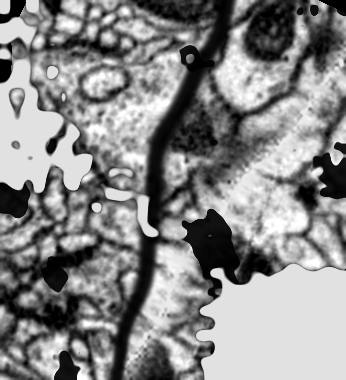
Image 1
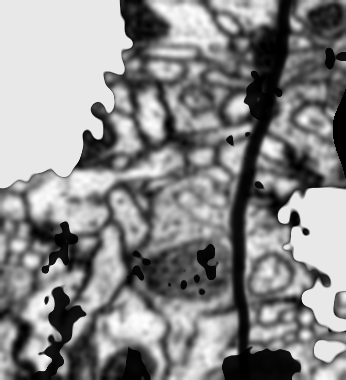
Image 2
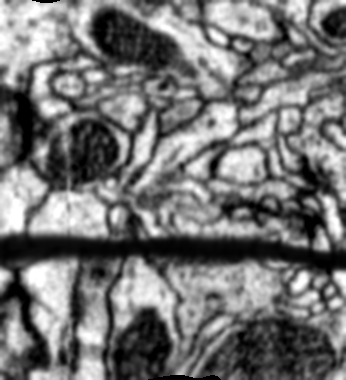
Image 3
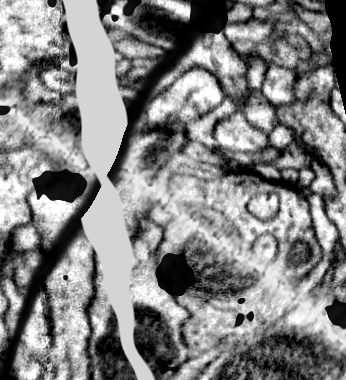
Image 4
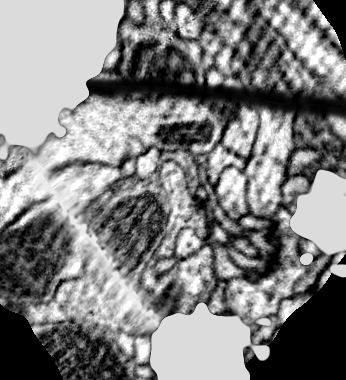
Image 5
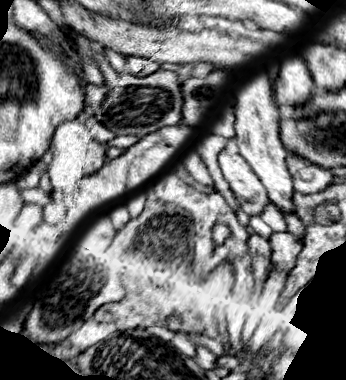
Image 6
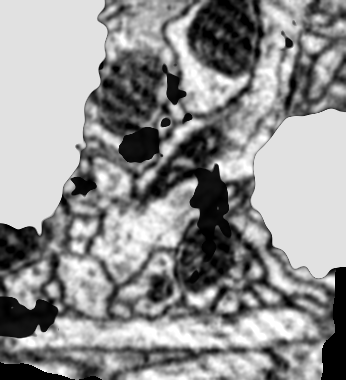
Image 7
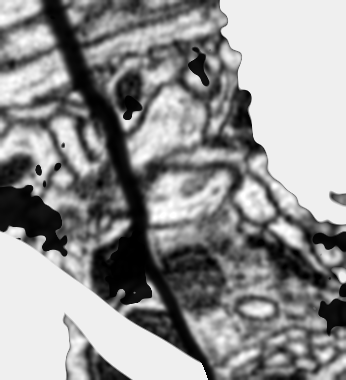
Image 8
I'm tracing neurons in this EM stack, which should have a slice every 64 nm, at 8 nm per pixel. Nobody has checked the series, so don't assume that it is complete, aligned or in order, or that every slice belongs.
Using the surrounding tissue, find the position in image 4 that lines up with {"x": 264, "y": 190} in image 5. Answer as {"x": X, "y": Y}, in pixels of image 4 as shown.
{"x": 259, "y": 111}

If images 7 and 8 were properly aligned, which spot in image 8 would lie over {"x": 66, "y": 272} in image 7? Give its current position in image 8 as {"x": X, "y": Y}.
{"x": 213, "y": 83}

